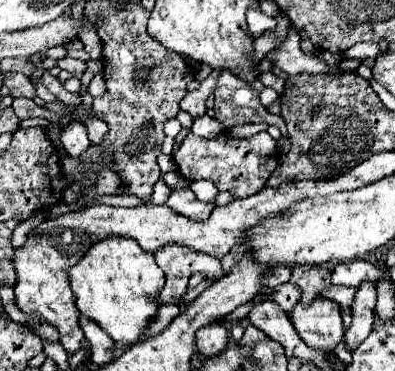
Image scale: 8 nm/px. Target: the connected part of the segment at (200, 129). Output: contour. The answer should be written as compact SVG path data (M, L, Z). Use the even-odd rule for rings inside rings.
M205 114L205 116L195 118L195 122L191 126L191 132L201 136L201 138L215 138L219 132L223 132L223 126L215 118Z

